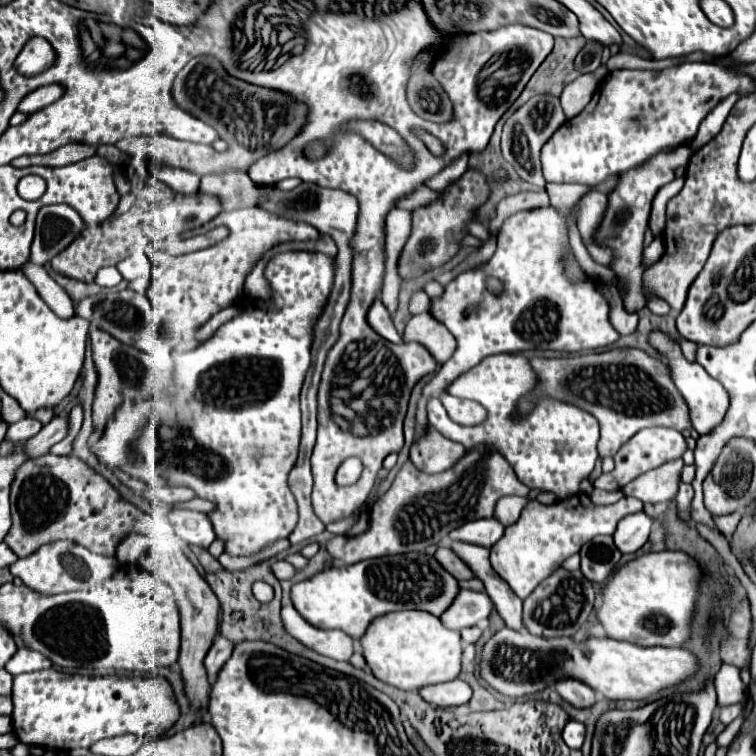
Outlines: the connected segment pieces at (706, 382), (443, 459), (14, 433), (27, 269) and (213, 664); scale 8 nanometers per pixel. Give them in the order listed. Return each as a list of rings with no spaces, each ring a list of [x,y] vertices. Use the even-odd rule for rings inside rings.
[[[653,331],[649,334],[649,344],[655,348],[655,352],[661,356],[663,362],[667,362],[669,370],[671,370],[671,380],[675,384],[675,388],[681,392],[681,396],[685,398],[687,406],[689,406],[689,414],[691,414],[691,424],[693,428],[703,434],[709,432],[711,428],[715,428],[715,424],[719,424],[719,420],[723,420],[727,408],[729,408],[729,394],[723,388],[723,384],[715,378],[711,378],[699,364],[695,362],[687,362],[687,358],[683,356],[681,348],[671,342],[671,338],[662,331]]]
[[[427,426],[427,432],[417,440],[421,440],[421,470],[425,472],[447,470],[465,454],[461,444],[441,436],[433,426]]]
[[[23,418],[15,424],[9,424],[9,430],[5,434],[7,440],[11,442],[21,442],[21,440],[29,440],[31,436],[35,436],[39,430],[41,430],[41,422],[35,420],[35,418]]]
[[[25,264],[21,268],[25,272],[25,276],[29,276],[31,284],[35,284],[39,296],[43,298],[43,302],[61,318],[71,318],[73,312],[73,302],[69,298],[69,294],[47,274],[47,270],[39,264]]]
[[[217,636],[213,646],[209,648],[209,652],[205,656],[205,668],[207,668],[207,674],[211,680],[219,674],[223,664],[229,660],[231,652],[233,652],[233,644],[229,640],[223,640],[221,636]]]

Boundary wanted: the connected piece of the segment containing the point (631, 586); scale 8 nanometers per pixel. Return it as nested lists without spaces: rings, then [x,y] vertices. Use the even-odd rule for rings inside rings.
[[[661,550],[641,554],[623,564],[605,582],[597,620],[609,638],[639,646],[681,646],[689,636],[689,622],[697,602],[699,568],[683,552]]]

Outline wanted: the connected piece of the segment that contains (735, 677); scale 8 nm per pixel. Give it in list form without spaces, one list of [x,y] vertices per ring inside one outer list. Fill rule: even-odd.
[[[723,664],[721,670],[717,672],[715,688],[717,688],[719,704],[739,702],[745,696],[745,684],[741,682],[739,670],[735,666],[729,666],[729,664]]]

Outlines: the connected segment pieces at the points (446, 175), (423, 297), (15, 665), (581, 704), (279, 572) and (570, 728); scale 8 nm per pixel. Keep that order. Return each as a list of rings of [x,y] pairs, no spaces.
[[[461,154],[457,158],[457,162],[451,162],[447,168],[443,168],[441,172],[437,172],[435,176],[431,176],[425,186],[435,190],[435,192],[441,192],[443,188],[447,188],[451,182],[459,180],[459,176],[467,170],[467,160],[469,160],[469,154]]]
[[[424,291],[414,293],[409,303],[409,311],[412,315],[427,312],[431,299]]]
[[[19,648],[13,658],[7,662],[5,670],[13,676],[17,674],[25,674],[25,672],[35,672],[35,670],[45,670],[51,668],[51,660],[47,656],[43,656],[41,652],[29,650],[29,648]]]
[[[577,680],[557,682],[555,690],[561,694],[561,698],[565,698],[565,702],[569,702],[575,708],[591,708],[597,700],[595,692]]]
[[[279,560],[279,562],[275,562],[275,564],[271,566],[271,570],[273,570],[273,574],[275,574],[279,580],[289,580],[289,578],[293,578],[295,572],[297,572],[287,560]]]
[[[569,720],[563,728],[563,740],[567,742],[567,746],[569,748],[581,748],[583,738],[585,738],[585,726],[581,722]]]

